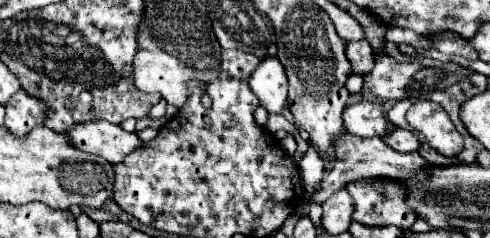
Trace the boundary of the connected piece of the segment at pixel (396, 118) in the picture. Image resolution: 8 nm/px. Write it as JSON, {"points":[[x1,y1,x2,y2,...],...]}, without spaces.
{"points":[[395,102,395,104,387,110,387,114,389,114,389,122,393,122,393,124,399,126,399,128,407,128,407,130,411,130,411,126,409,126,407,120,405,120,405,112,409,110,409,104,411,104,411,102]]}

